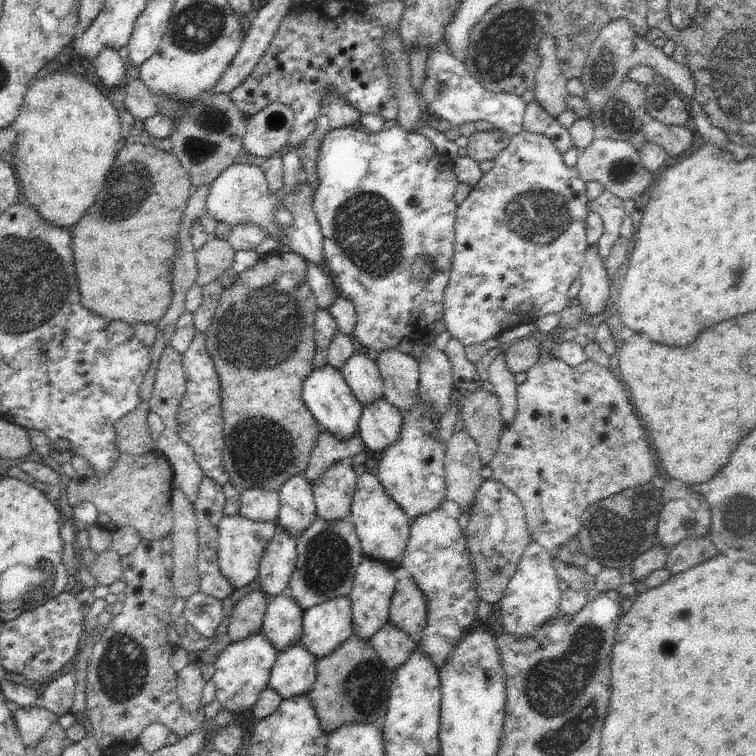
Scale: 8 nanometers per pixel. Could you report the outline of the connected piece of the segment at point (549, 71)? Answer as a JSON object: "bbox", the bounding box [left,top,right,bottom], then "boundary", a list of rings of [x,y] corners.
{"bbox":[535,37,568,118],"boundary":[[[544,37],[539,48],[544,59],[535,74],[535,100],[548,114],[557,118],[567,110],[568,79],[561,70],[555,38]]]}

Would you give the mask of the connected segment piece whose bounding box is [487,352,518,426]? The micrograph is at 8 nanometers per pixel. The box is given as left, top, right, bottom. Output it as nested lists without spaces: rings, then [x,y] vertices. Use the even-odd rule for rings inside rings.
[[[499,353],[489,365],[489,382],[494,386],[493,393],[499,398],[501,415],[506,426],[516,418],[517,388],[514,373],[507,367],[505,353]]]

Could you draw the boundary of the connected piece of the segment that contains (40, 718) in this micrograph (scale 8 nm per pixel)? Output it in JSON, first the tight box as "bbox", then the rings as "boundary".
{"bbox":[13,705,60,750],"boundary":[[[38,705],[20,707],[13,713],[13,717],[24,746],[28,750],[34,748],[34,745],[42,738],[46,730],[48,730],[48,727],[60,718]]]}

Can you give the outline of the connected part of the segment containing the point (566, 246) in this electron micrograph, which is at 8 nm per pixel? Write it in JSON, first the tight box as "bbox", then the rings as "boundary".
{"bbox":[443,130,589,347],"boundary":[[[522,130],[511,137],[509,145],[494,159],[494,166],[484,173],[469,196],[457,206],[455,222],[455,253],[452,259],[452,268],[445,293],[443,296],[443,321],[446,330],[459,340],[465,347],[477,345],[490,339],[496,339],[505,330],[521,324],[535,323],[546,315],[560,313],[569,302],[572,281],[579,276],[582,263],[589,244],[587,243],[587,228],[585,225],[589,210],[586,198],[586,183],[580,178],[577,168],[568,167],[562,161],[562,155],[547,137],[538,133]]]}

